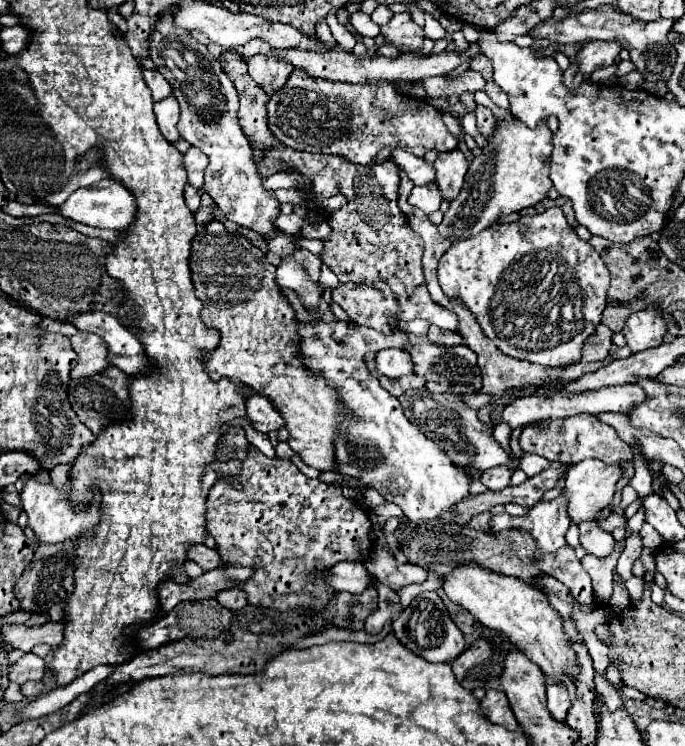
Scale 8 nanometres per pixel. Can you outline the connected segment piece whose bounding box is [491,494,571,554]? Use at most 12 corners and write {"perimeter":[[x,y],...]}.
{"perimeter":[[563,494],[541,500],[525,516],[493,516],[491,530],[525,528],[539,552],[565,546]]}

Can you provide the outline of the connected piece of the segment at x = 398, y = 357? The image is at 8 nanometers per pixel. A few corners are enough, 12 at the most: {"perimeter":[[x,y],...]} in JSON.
{"perimeter":[[399,348],[379,350],[375,368],[387,378],[413,374],[411,356]]}

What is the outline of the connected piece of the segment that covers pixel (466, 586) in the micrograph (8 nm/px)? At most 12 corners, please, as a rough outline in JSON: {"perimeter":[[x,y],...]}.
{"perimeter":[[461,564],[447,598],[545,676],[579,672],[563,620],[525,580]]}

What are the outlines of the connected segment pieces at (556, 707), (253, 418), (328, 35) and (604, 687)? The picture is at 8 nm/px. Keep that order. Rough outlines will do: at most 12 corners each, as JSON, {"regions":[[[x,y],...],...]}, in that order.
{"regions":[[[563,682],[547,686],[547,708],[555,720],[565,720],[571,706]],[[261,394],[245,400],[247,420],[257,432],[283,426],[281,414]],[[325,20],[316,24],[316,35],[329,48],[337,44]],[[595,676],[595,690],[603,696],[607,710],[623,706],[619,692],[605,678]]]}

